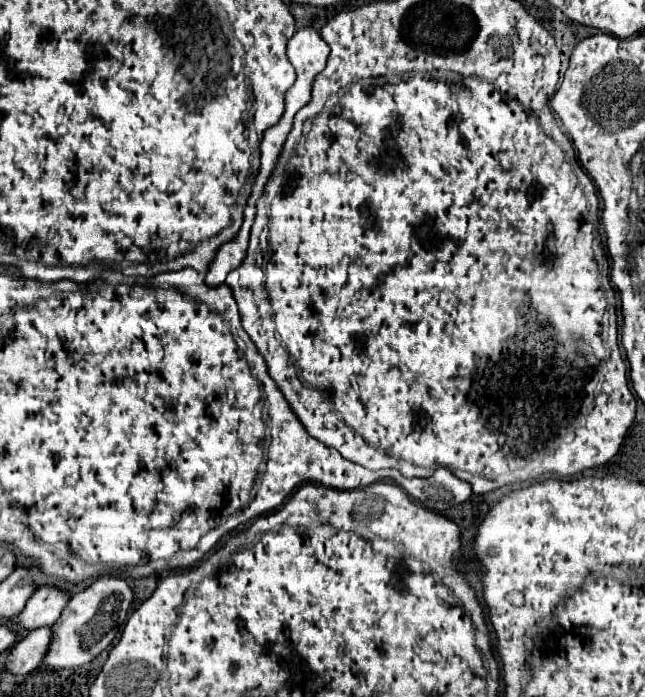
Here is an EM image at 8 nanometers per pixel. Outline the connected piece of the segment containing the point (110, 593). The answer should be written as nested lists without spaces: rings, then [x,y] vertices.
[[[102,576],[88,588],[74,594],[62,616],[52,626],[54,642],[46,654],[44,664],[50,668],[76,668],[94,660],[106,646],[110,646],[118,630],[124,626],[132,600],[134,590],[120,576]]]

